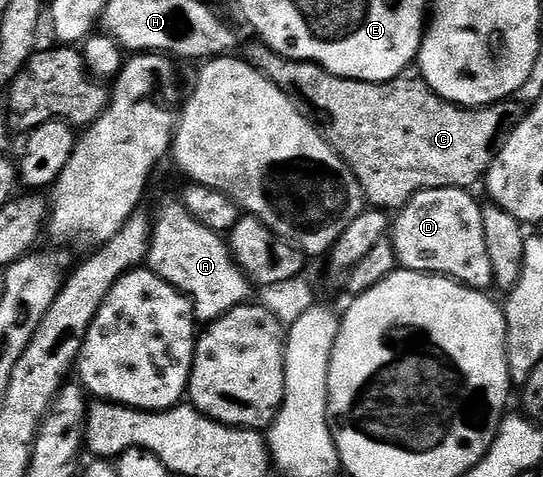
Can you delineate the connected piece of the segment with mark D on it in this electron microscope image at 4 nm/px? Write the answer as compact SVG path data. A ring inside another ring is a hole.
M463 188L422 190L395 213L390 224L390 239L396 251L396 263L409 272L427 272L433 276L447 276L468 288L488 290L493 287L490 254L486 254L486 234L482 234L482 204Z

